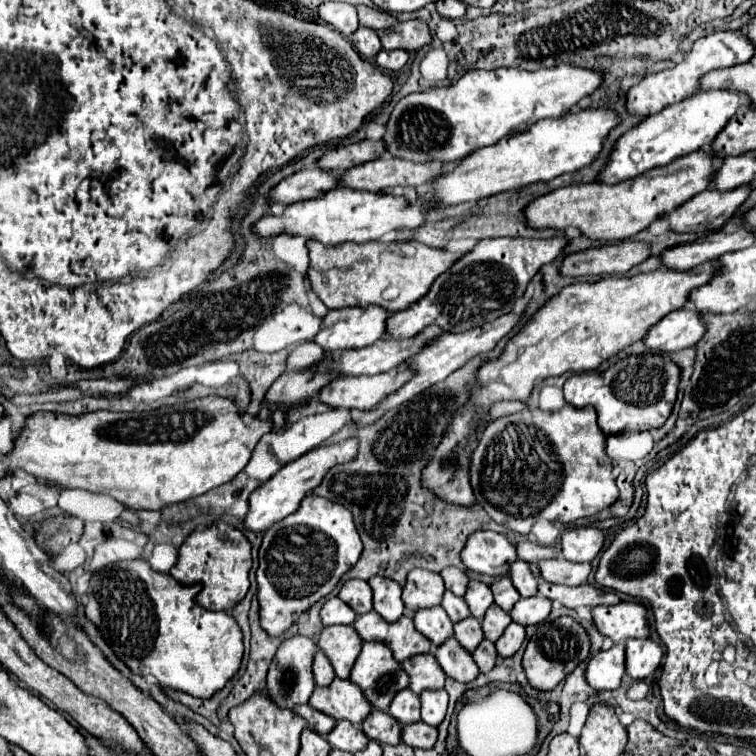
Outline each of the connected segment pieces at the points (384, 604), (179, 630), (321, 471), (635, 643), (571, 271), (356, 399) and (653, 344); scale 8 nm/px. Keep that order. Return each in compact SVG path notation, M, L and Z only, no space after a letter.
M374 576L368 580L368 584L374 590L374 610L386 622L396 622L404 614L404 602L400 598L402 594L400 584L384 576Z
M146 560L116 562L92 572L86 618L102 630L134 674L152 674L162 688L212 698L238 672L244 646L242 630L228 612L212 612L192 600L200 588L182 586L170 574L154 572Z
M350 438L350 440L344 440L340 444L330 444L330 446L320 446L320 448L314 448L306 454L302 454L298 460L282 466L278 470L278 474L274 474L268 482L264 482L260 488L256 488L252 494L250 494L250 500L248 500L248 514L244 516L244 526L250 530L250 532L266 532L272 524L280 522L282 518L286 518L288 514L292 514L300 500L312 492L324 478L324 474L340 464L340 462L348 462L354 458L354 454L358 452L358 440Z
M632 638L626 642L626 674L632 680L650 676L662 660L662 648L652 638Z
M618 242L600 248L590 248L562 258L562 276L614 276L626 274L632 266L650 256L650 246L644 242Z
M402 370L402 374L376 374L376 376L358 376L358 378L336 378L326 384L318 400L332 408L358 408L358 410L372 410L374 404L380 402L386 394L398 390L412 374Z
M682 308L666 314L660 322L656 322L642 340L654 354L676 352L694 346L702 338L704 330L702 314Z

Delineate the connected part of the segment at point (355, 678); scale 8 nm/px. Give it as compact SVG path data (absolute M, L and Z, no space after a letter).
M364 642L350 680L362 688L374 708L390 706L392 698L410 686L410 676L402 670L402 664L380 642Z

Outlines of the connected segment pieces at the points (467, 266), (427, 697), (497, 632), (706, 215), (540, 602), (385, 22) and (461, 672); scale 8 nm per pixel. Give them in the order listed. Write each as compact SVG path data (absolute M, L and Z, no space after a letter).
M484 238L480 240L468 254L464 254L460 260L452 264L450 270L446 270L442 276L436 278L430 292L410 308L390 314L386 320L388 336L394 340L406 340L416 338L426 326L438 324L446 332L466 332L474 326L482 326L482 322L492 322L504 314L508 314L518 298L522 298L528 282L532 276L548 262L556 260L566 246L564 238L548 238L548 240L530 240L530 238Z
M424 690L420 694L422 700L422 722L430 724L430 726L438 726L444 716L446 716L446 708L448 708L448 694L446 690Z
M492 604L490 610L486 610L486 614L484 614L484 622L482 622L484 636L486 636L488 640L496 642L496 640L502 636L502 632L508 628L510 622L512 622L512 620L510 620L508 612L504 612L500 606Z
M742 186L730 192L718 192L710 188L696 194L672 212L662 214L662 220L666 220L670 230L678 234L714 232L734 214L734 210L748 198L748 194L750 186Z
M538 594L538 596L530 596L530 598L520 598L516 602L516 606L512 608L510 616L514 622L518 622L522 626L530 626L530 624L538 624L538 622L546 620L550 610L552 610L552 602Z
M358 6L358 18L360 24L372 30L382 30L382 28L390 28L396 24L396 18L388 12L382 12L378 8L370 8L370 6Z
M454 638L438 646L436 660L442 666L442 670L446 672L446 676L458 682L470 682L480 674L478 664L474 662L472 654L468 650L462 650L462 646L458 646L458 640Z

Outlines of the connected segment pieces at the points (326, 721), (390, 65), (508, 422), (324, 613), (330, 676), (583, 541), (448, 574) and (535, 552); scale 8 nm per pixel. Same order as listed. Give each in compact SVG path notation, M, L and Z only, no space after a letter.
M294 706L294 714L302 716L308 722L308 728L316 730L322 736L330 734L330 730L336 726L334 718L330 718L328 714L322 714L320 710L314 710L312 706Z
M380 50L376 56L376 64L382 70L398 72L406 62L408 62L408 52L404 50Z
M566 404L558 412L544 412L534 408L496 418L482 430L478 448L472 452L470 482L474 496L494 522L520 534L528 534L534 522L542 518L568 524L578 518L594 516L596 512L614 504L618 498L618 488L612 476L612 462L606 456L604 446L606 436L596 424L596 410L592 406L574 408Z
M338 596L334 598L328 598L320 610L320 618L326 626L332 626L332 624L352 624L356 614L350 606L346 606Z
M318 650L316 656L314 656L312 672L314 672L314 680L316 680L318 686L328 686L336 678L332 664L328 662L328 658L326 658L326 654L322 650Z
M580 526L562 534L562 556L570 562L592 562L604 546L602 530Z
M450 566L450 568L444 568L444 570L440 572L440 576L444 578L446 588L448 588L448 590L452 590L456 596L464 596L464 594L466 594L468 576L466 576L466 572L464 572L464 570Z
M520 542L516 544L516 552L520 560L538 564L544 558L556 558L556 548L554 546L540 546L540 544L532 544L532 542Z

